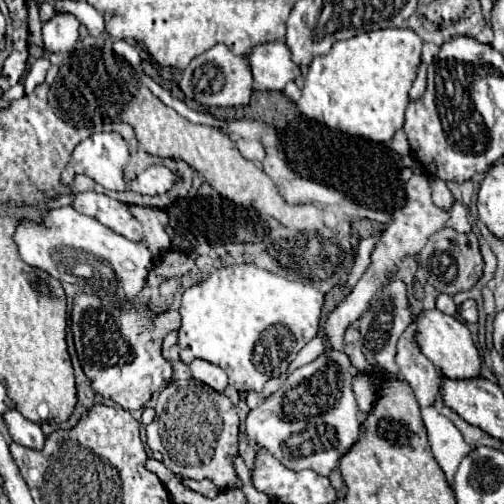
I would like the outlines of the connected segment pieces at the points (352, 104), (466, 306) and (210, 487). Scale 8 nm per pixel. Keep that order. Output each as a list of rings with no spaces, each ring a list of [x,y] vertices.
[[[403,27],[369,31],[333,43],[329,55],[311,61],[297,109],[347,135],[361,135],[377,143],[393,139],[405,121],[409,89],[421,63],[421,45],[417,33]]]
[[[467,299],[463,305],[461,305],[461,317],[467,321],[467,323],[477,323],[479,319],[479,311],[477,311],[477,301],[475,299]]]
[[[177,475],[177,479],[181,481],[181,483],[185,483],[189,489],[193,489],[193,491],[197,491],[197,493],[201,493],[201,495],[205,495],[205,497],[217,497],[219,495],[219,491],[217,491],[217,487],[211,483],[211,481],[189,481],[189,479],[183,479],[183,477],[179,477]]]

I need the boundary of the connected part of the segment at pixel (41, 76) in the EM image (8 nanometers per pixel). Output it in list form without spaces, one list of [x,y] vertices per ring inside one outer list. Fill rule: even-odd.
[[[45,57],[35,61],[35,65],[29,69],[29,73],[25,77],[25,93],[31,93],[41,81],[45,81],[45,73],[49,67],[51,67],[51,63]]]

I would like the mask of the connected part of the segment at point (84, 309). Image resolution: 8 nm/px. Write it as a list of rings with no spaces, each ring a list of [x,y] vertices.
[[[81,293],[75,297],[71,311],[73,339],[85,375],[99,395],[127,411],[143,409],[151,395],[171,381],[173,371],[161,355],[161,343],[169,331],[181,325],[181,317],[175,311],[153,319],[149,309],[143,311],[135,307],[137,305],[125,305],[123,309],[115,309],[97,295]]]

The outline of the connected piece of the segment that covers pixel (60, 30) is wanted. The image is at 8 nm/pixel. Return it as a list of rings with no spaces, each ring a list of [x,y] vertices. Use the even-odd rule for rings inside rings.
[[[57,13],[43,25],[43,43],[49,53],[71,53],[81,41],[81,21],[71,13]]]

